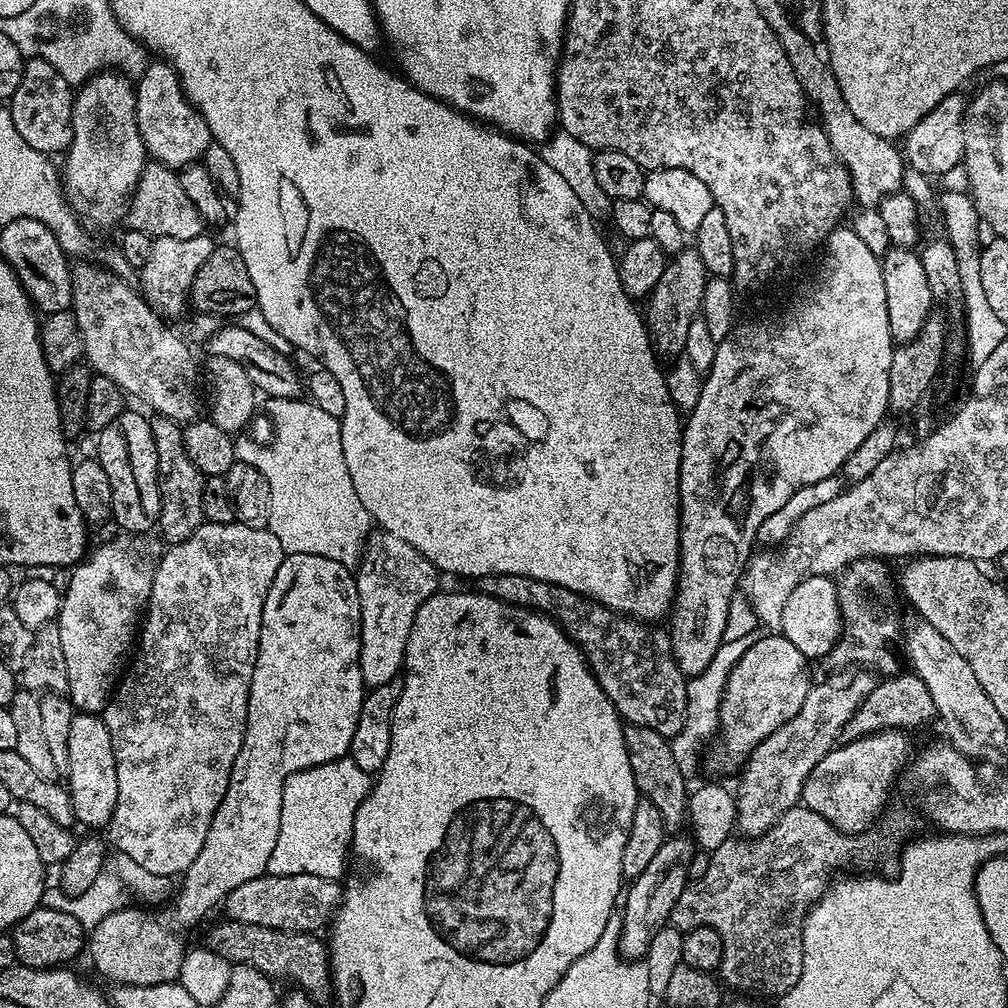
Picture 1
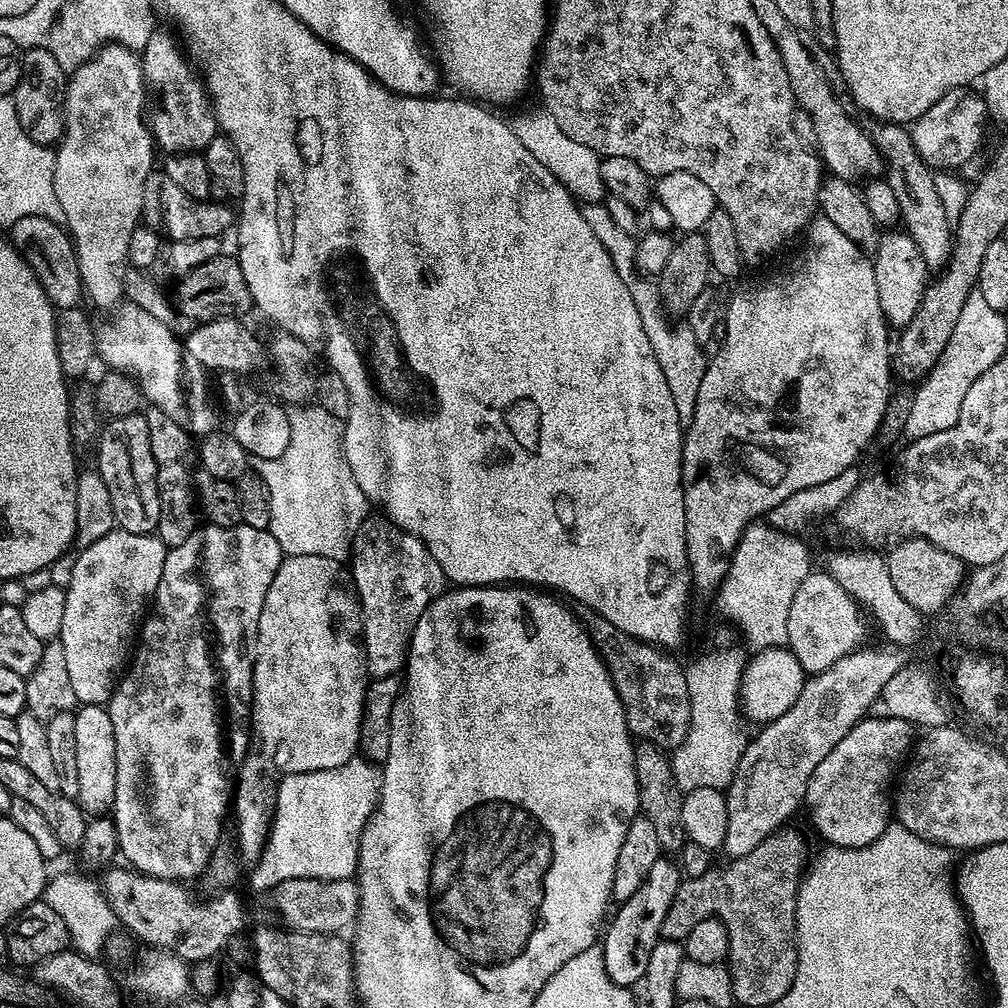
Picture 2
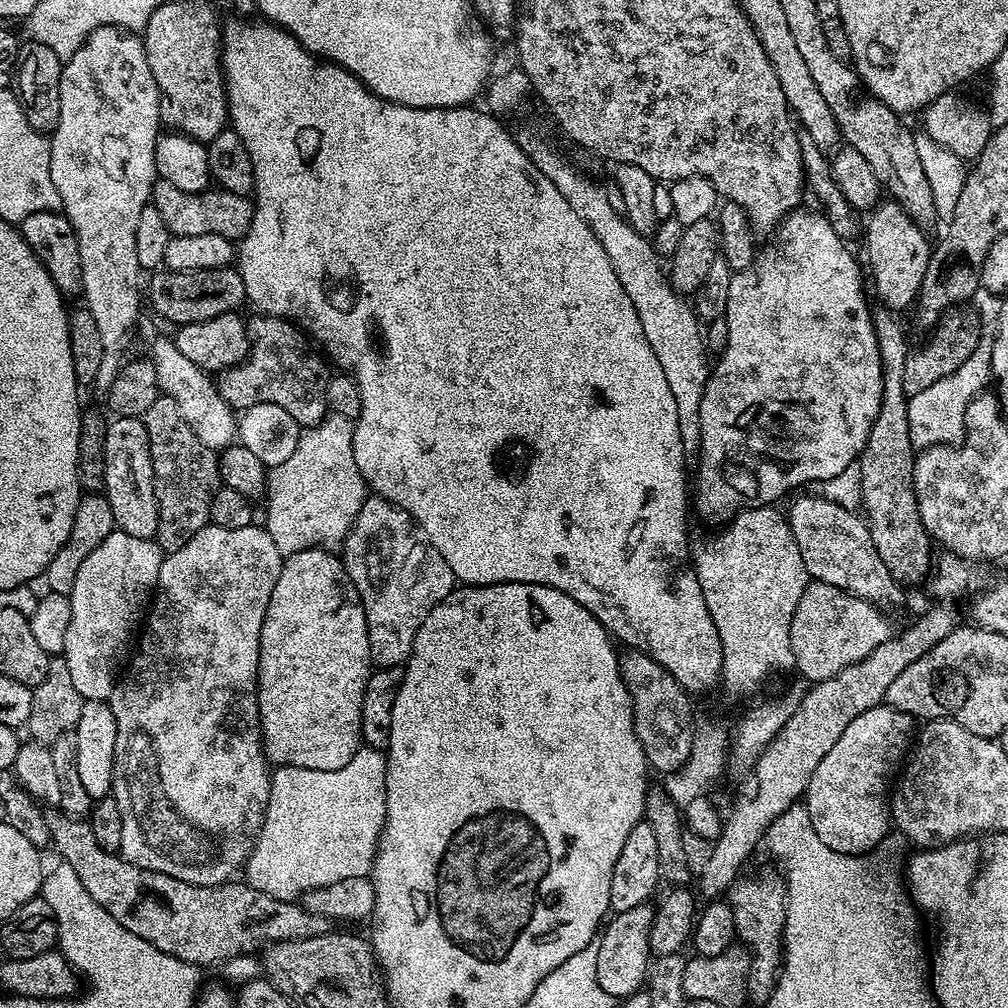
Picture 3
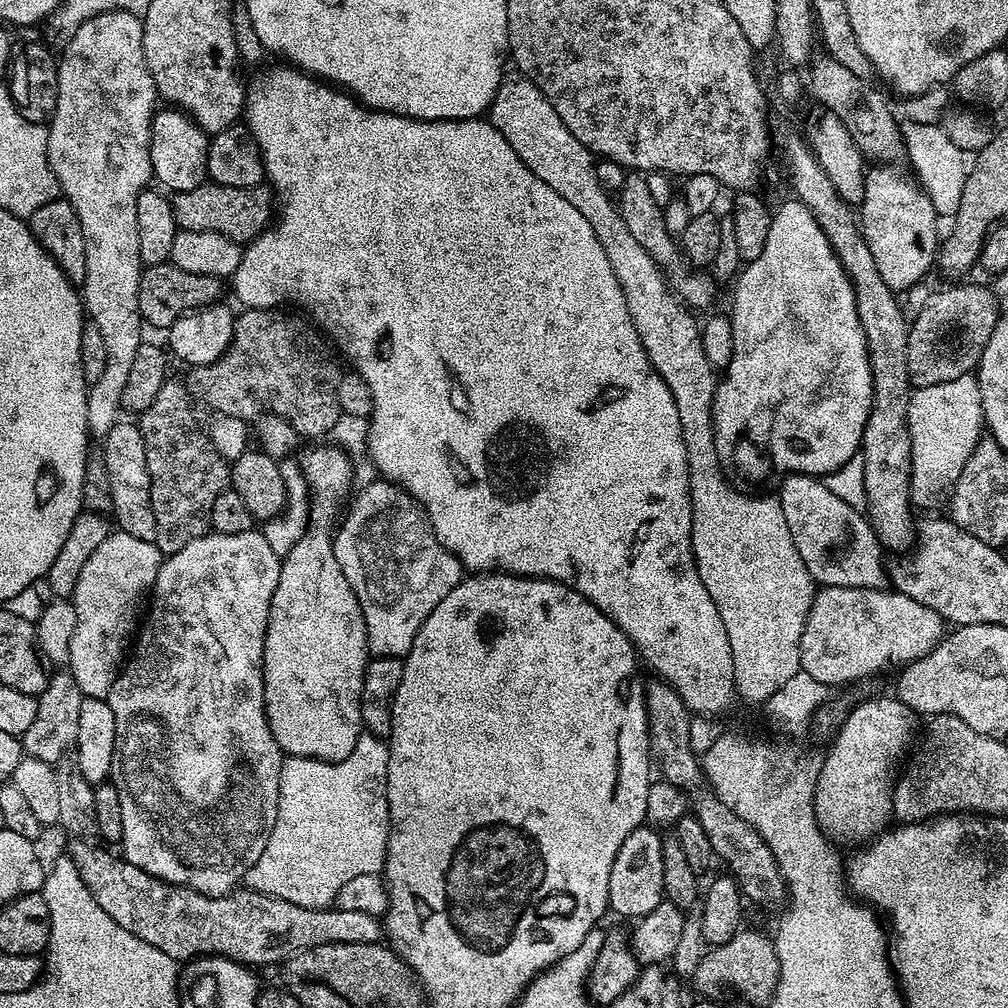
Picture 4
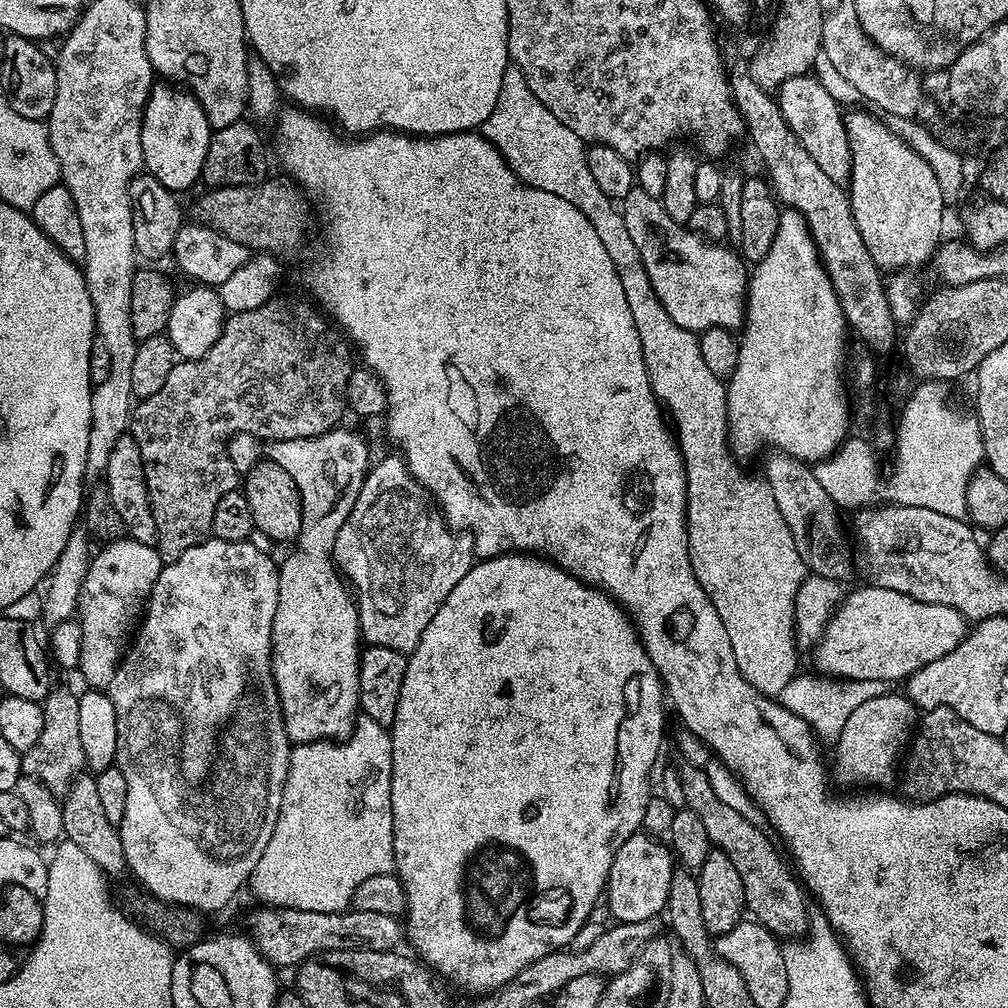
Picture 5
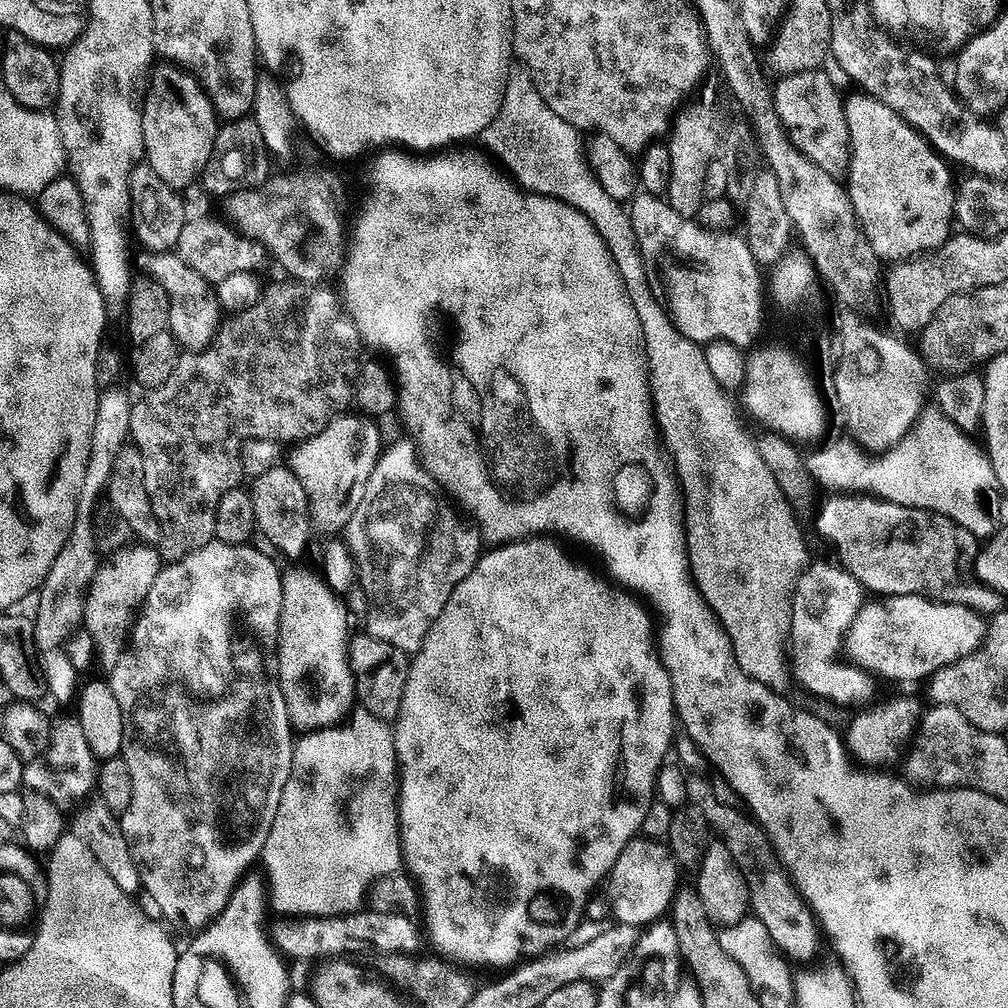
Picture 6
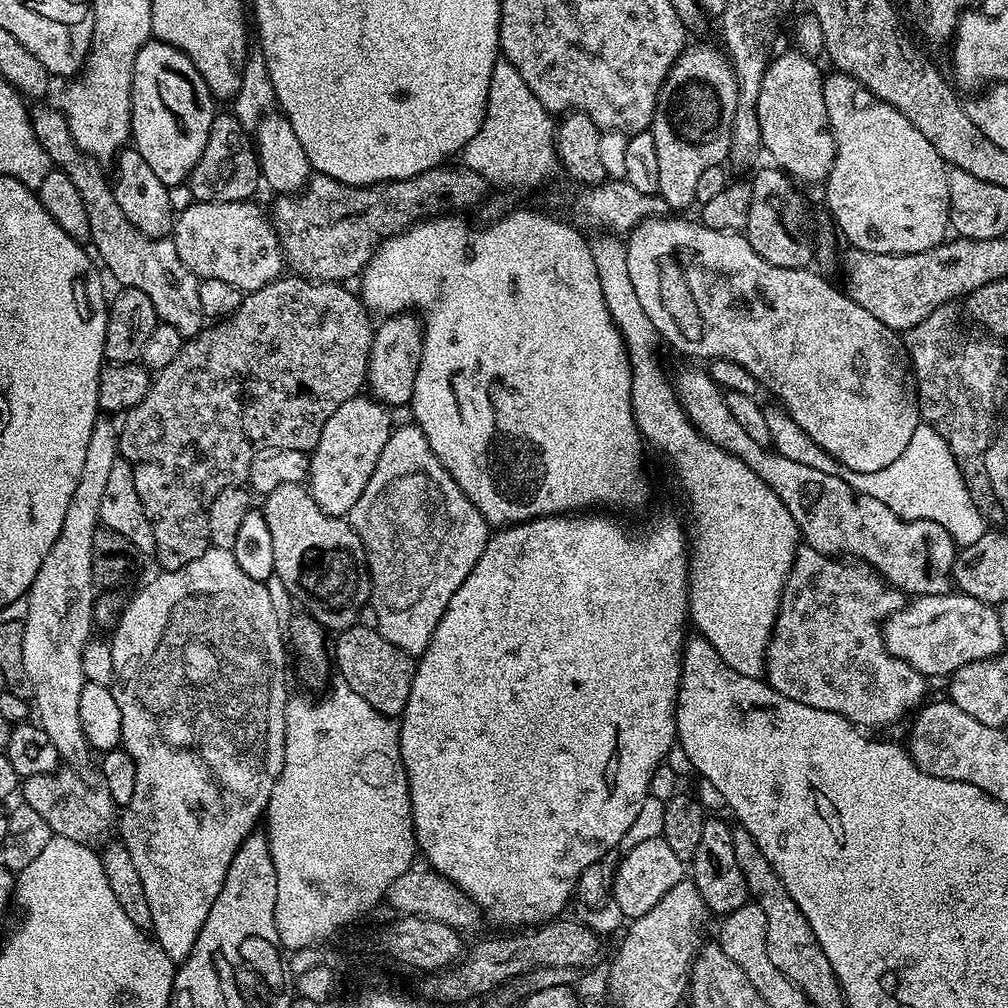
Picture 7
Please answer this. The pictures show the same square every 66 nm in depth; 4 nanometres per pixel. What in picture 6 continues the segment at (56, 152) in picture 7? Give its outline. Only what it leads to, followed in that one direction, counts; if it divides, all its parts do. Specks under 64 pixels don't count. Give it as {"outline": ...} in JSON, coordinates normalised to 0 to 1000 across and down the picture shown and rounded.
{"outline":[[[174,249],[153,250],[146,256],[146,277],[159,287],[167,304],[166,328],[171,330],[180,346],[195,349],[202,345],[220,320],[220,307],[207,279],[202,278],[196,268],[188,268],[188,264],[185,264],[183,257],[175,253]]]}

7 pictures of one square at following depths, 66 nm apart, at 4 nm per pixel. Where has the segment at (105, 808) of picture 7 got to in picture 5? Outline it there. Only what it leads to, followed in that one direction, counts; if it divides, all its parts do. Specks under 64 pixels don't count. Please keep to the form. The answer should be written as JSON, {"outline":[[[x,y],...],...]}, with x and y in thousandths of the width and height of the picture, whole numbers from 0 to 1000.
{"outline":[[[57,682],[48,688],[48,693],[43,695],[44,719],[38,736],[29,744],[23,747],[22,762],[27,769],[34,770],[41,774],[48,783],[57,788],[63,787],[84,765],[83,748],[81,746],[81,732],[77,728],[77,696],[78,689],[73,686],[66,687],[65,684]]]}

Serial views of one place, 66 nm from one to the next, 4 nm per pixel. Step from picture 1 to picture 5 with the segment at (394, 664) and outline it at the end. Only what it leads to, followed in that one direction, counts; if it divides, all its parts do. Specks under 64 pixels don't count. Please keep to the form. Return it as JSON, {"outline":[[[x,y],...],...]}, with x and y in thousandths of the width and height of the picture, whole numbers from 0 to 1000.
{"outline":[[[396,451],[385,452],[366,463],[355,490],[355,498],[351,498],[347,514],[343,514],[343,518],[339,518],[339,526],[335,526],[331,556],[344,578],[351,584],[351,594],[357,604],[360,638],[365,641],[383,641],[404,649],[415,641],[419,625],[427,621],[427,613],[435,609],[435,601],[442,597],[442,589],[446,589],[446,585],[450,585],[450,581],[454,581],[454,577],[458,577],[458,573],[462,573],[467,565],[470,537],[465,529],[445,521],[439,507],[429,495],[429,489],[410,474]]]}

